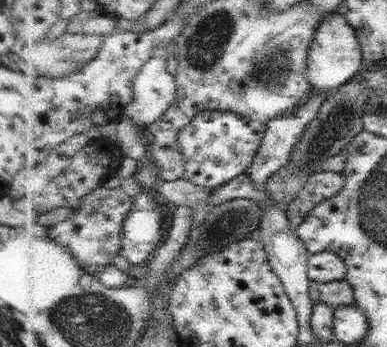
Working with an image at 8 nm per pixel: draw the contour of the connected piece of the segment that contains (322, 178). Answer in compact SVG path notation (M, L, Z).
M328 170L314 174L312 179L308 180L306 189L300 192L294 209L288 213L292 225L298 229L318 204L336 197L340 191L343 191L346 182L344 171L339 174Z

